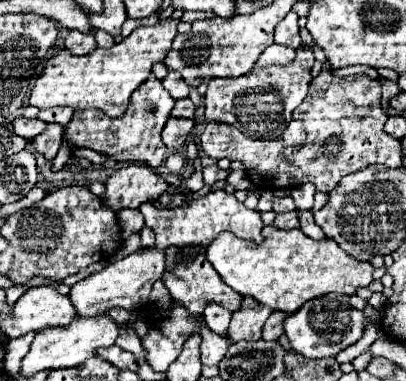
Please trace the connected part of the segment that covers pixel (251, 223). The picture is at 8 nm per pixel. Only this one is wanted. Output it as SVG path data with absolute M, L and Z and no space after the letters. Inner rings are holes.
M212 190L202 198L194 198L184 206L178 208L162 208L154 202L146 202L140 206L140 212L144 214L146 226L152 228L155 234L155 248L164 250L168 246L188 248L188 246L202 246L206 248L220 232L232 232L238 238L262 242L262 220L258 210L248 210L234 194L228 194L224 190Z

